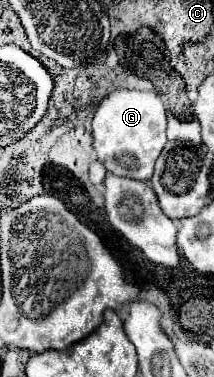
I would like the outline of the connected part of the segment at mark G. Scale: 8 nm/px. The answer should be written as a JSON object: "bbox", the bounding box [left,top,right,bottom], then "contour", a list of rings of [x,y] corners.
{"bbox":[93,89,167,181],"contour":[[[117,89],[101,101],[93,117],[93,147],[107,171],[119,177],[149,181],[155,159],[161,155],[161,149],[167,141],[165,127],[165,107],[155,91]]]}

